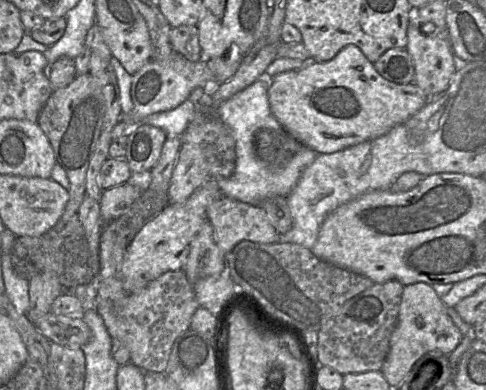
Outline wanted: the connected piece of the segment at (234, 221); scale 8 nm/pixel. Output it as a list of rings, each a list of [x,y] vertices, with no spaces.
[[[222,196],[207,207],[207,219],[213,227],[214,241],[224,255],[241,241],[262,244],[273,244],[279,241],[279,233],[259,205],[251,205]]]

